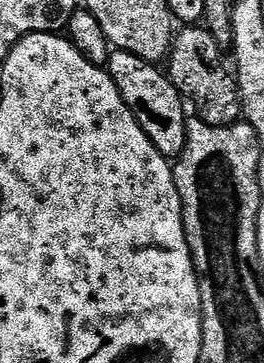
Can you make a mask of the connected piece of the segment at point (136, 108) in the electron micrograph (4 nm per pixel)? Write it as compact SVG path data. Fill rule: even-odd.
M114 49L112 53L107 63L108 72L113 77L117 90L124 96L129 109L137 117L137 123L143 128L143 132L155 144L155 148L159 148L161 154L166 156L181 154L186 138L186 103L174 86L172 77L168 73L160 74L157 71L160 69L154 63L144 62L131 52Z

